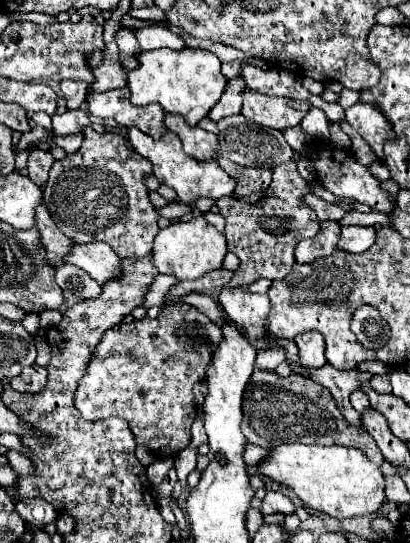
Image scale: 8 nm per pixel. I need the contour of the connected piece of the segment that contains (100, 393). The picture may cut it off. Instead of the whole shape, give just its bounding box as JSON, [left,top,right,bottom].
[75,303,221,457]

